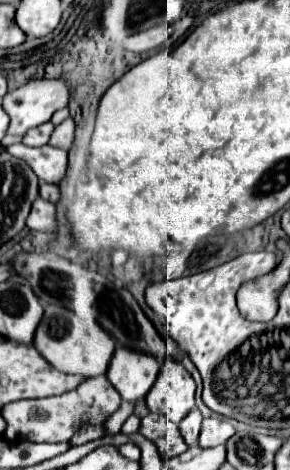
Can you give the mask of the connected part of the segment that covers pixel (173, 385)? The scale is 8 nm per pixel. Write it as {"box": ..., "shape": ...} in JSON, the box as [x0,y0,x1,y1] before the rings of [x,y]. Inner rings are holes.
{"box":[153,358,195,424],"shape":[[[173,358],[165,360],[153,388],[155,394],[159,390],[167,408],[167,416],[175,424],[179,424],[195,408],[195,380],[183,368],[183,364],[175,362]]]}

